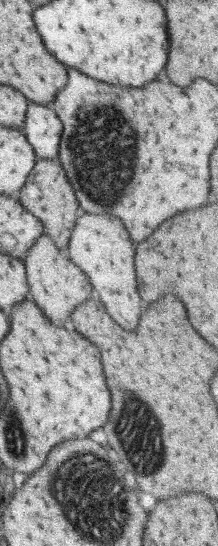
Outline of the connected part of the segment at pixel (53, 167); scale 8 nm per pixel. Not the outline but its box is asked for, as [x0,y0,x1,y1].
[17,157,77,249]

